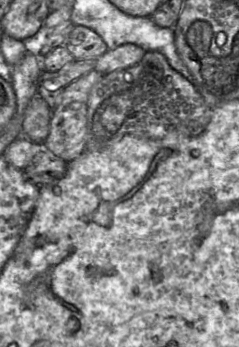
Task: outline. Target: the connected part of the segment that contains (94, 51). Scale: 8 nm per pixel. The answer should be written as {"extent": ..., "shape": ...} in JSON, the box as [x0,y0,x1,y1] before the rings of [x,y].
{"extent":[65,25,108,60],"shape":[[[74,25],[66,39],[65,47],[76,60],[98,59],[108,50],[95,31],[81,25]]]}

